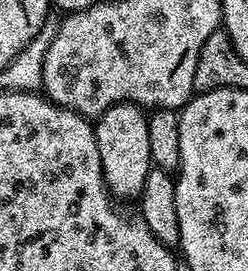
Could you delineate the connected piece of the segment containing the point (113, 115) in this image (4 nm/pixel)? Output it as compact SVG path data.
M116 103L97 116L93 132L99 145L99 161L103 165L105 183L118 200L140 196L143 181L153 167L151 148L147 138L149 115L134 103Z

